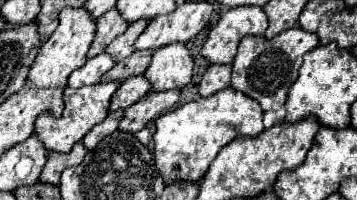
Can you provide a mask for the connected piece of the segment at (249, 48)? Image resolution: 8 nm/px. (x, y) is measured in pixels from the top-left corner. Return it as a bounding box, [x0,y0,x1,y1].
[231,27,319,111]

